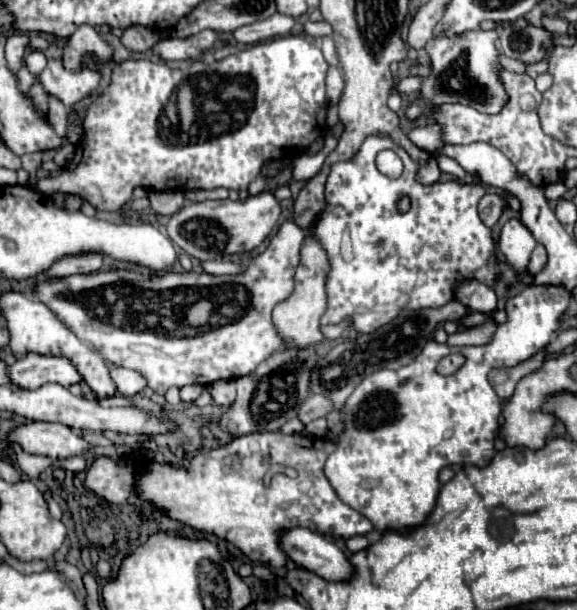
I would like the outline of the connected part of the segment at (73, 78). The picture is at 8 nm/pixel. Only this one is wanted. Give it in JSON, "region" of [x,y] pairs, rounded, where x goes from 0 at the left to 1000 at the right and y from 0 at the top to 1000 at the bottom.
{"region":[[[85,95],[68,131],[81,154],[106,164],[116,177],[127,177],[133,167],[172,148],[175,115],[161,108],[144,108],[140,115],[127,118],[113,111],[106,95]]]}

